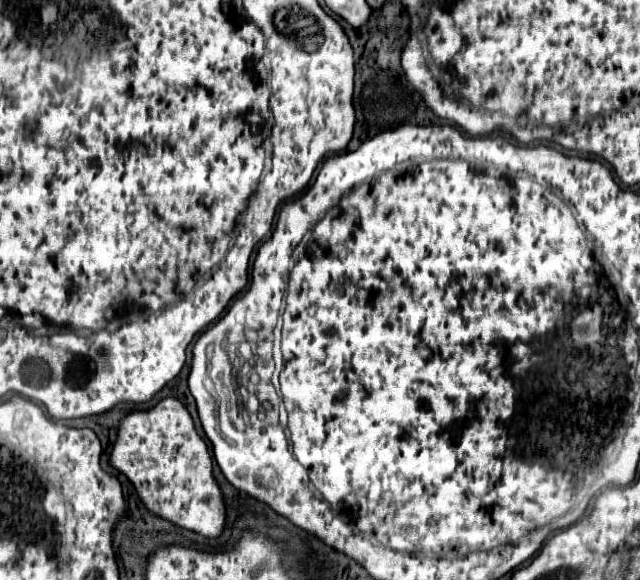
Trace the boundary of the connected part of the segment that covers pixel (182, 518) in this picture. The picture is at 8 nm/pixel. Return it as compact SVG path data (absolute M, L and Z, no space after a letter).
M173 397L159 401L149 411L127 413L109 455L109 467L133 483L149 513L207 539L219 537L227 523L225 499L211 465L207 445L197 435L189 411Z

